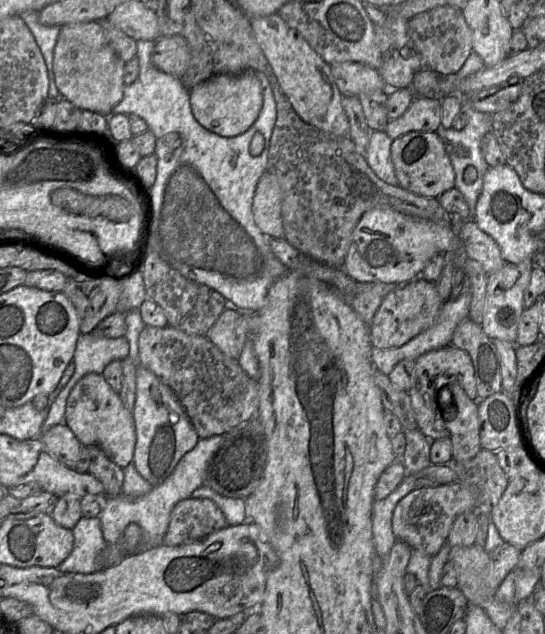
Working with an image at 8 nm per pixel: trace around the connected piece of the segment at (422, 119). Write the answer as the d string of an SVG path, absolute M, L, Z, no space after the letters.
M416 96L403 115L388 122L386 134L396 139L409 132L436 132L441 126L441 99Z

